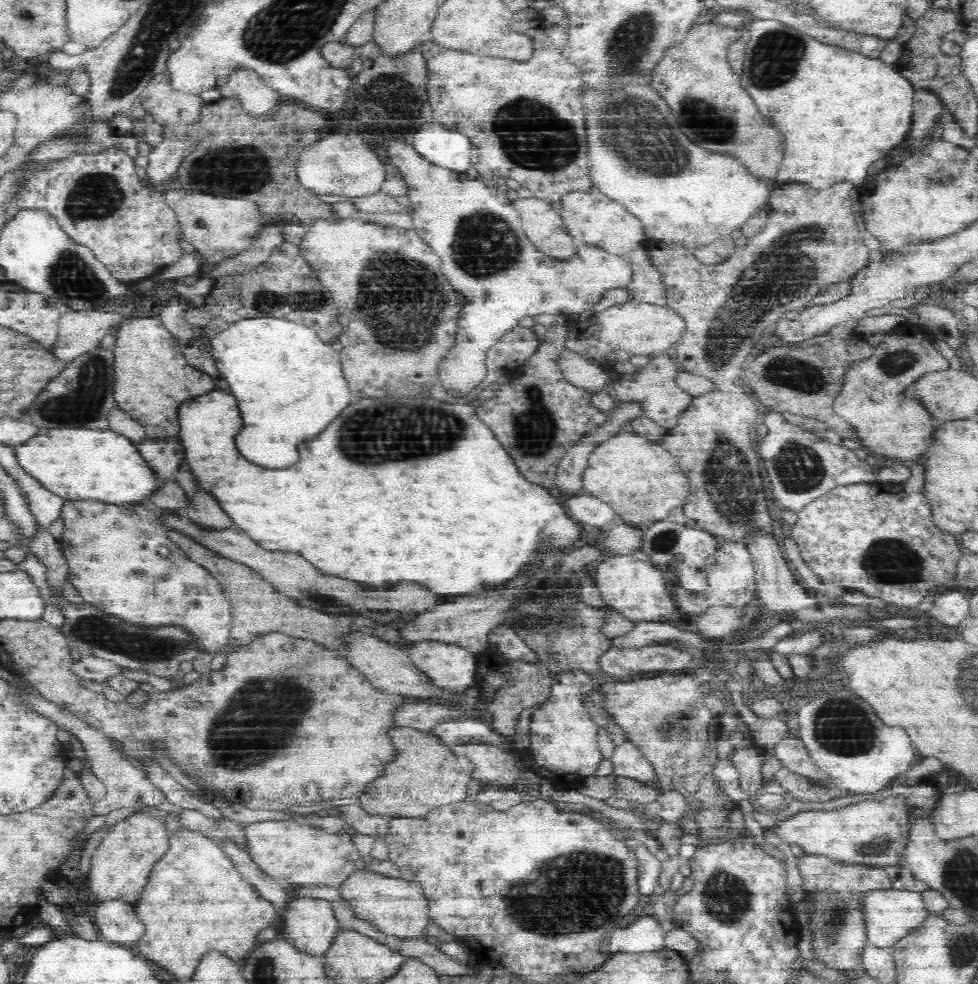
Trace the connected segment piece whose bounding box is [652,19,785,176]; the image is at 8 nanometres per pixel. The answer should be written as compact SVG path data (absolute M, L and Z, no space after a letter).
M714 19L692 25L684 42L668 50L660 62L652 88L666 100L682 132L694 144L736 156L758 176L776 176L785 148L783 134L759 111L748 92L744 92L728 60L731 44L740 40L747 30L747 22L738 28L718 24Z

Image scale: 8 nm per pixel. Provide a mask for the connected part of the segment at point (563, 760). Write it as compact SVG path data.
M562 668L562 672L550 672L550 696L547 701L533 712L530 724L530 746L527 756L540 768L546 768L550 772L566 772L566 774L594 775L600 761L603 759L597 743L598 729L596 722L582 702L583 698L593 692L596 686L595 678L586 668Z

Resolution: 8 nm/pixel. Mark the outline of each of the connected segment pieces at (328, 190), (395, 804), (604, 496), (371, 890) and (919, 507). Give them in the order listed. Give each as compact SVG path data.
M340 127L326 135L320 144L314 144L299 156L296 168L302 186L320 194L368 196L383 187L388 178L387 165L378 154L364 143L360 135Z
M394 725L390 729L394 740L396 754L392 760L382 766L380 776L372 778L361 793L361 807L372 814L390 817L421 817L425 818L431 810L464 800L468 783L471 781L474 765L465 756L458 756L453 747L446 744L441 736L430 731L412 728L411 725Z
M620 431L595 447L588 457L581 483L585 492L607 502L618 519L640 526L666 519L673 508L684 504L690 486L690 479L678 461L662 444L634 431Z
M366 868L350 872L338 888L349 910L360 920L388 935L420 937L428 924L427 900L422 888L402 878L384 876Z
M910 464L910 468L912 476L903 483L839 485L797 512L797 521L786 533L797 542L802 560L823 584L857 589L869 596L879 597L886 603L903 607L918 606L920 600L930 592L944 593L943 584L954 585L956 562L961 556L957 538L940 530L932 522L932 513L923 494L923 466Z

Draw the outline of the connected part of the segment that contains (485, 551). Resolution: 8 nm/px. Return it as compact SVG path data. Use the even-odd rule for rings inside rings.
M215 387L215 388L213 388L213 389L212 389L212 390L210 390L210 391L208 391L208 392L206 392L206 393L204 393L204 394L200 394L200 396L198 396L198 398L192 398L192 400L186 400L186 402L184 402L184 404L182 404L182 406L180 406L180 430L179 430L179 434L178 434L178 435L179 435L179 436L180 436L180 437L181 437L181 441L182 441L182 442L183 442L183 445L184 445L184 448L185 448L185 449L186 449L186 456L185 456L185 458L186 458L186 460L188 460L188 464L189 464L189 466L190 466L190 470L192 470L192 473L193 473L193 475L192 475L192 477L193 477L193 478L196 478L196 479L198 479L198 485L200 485L200 487L202 487L202 489L204 489L204 490L206 490L206 492L211 492L211 493L212 493L212 494L213 494L213 495L214 495L214 496L215 496L215 497L216 497L216 498L217 498L217 499L218 499L218 502L220 502L220 506L222 506L222 508L224 508L224 509L225 509L225 511L226 511L226 512L227 512L227 513L228 513L228 514L230 514L230 515L231 515L231 517L232 517L232 520L233 520L233 521L234 521L234 522L235 522L235 524L236 524L236 525L237 525L237 526L239 526L239 527L240 527L240 528L241 528L241 529L242 529L242 530L244 530L244 532L246 532L246 534L249 534L249 535L250 535L250 538L253 538L253 539L254 539L254 540L255 540L255 541L256 541L256 542L258 542L258 544L262 544L262 545L263 545L263 547L264 547L264 548L267 548L267 549L276 549L276 548L288 548L288 550L294 550L294 552L300 552L300 554L302 554L302 556L304 556L304 558L306 558L306 560L312 560L312 564L316 564L316 566L318 566L318 568L324 568L324 572L336 572L336 576L344 576L344 578L350 578L350 580L358 580L358 582L368 582L368 584L370 584L370 585L374 585L374 587L384 587L384 586L387 586L387 585L392 585L392 584L388 584L388 582L402 582L402 580L410 580L410 582L418 582L418 584L422 584L422 586L426 586L426 588L428 588L428 590L431 590L431 591L432 591L432 592L433 592L433 593L435 593L435 594L436 594L436 595L437 595L437 596L446 596L446 594L468 594L468 592L482 592L482 593L491 593L491 592L492 592L492 591L498 591L498 592L500 592L500 591L503 591L503 590L504 590L504 589L505 589L505 588L508 588L508 587L515 587L515 584L516 584L516 582L524 582L524 584L526 584L526 582L532 582L532 580L534 580L534 576L536 576L536 570L538 570L538 568L539 568L539 567L540 567L540 565L541 565L541 564L542 564L542 562L544 562L544 560L546 560L546 559L548 559L548 558L549 558L549 557L550 557L550 556L554 556L554 554L558 554L558 552L562 552L562 550L566 550L566 548L568 548L568 547L569 547L569 546L572 546L572 544L574 544L574 542L576 542L576 540L578 540L578 539L579 539L579 538L580 538L580 536L582 536L582 529L585 529L585 530L586 530L586 529L589 529L589 527L587 527L587 526L586 526L586 525L585 525L585 524L584 524L584 523L582 523L582 522L579 522L579 521L578 521L578 520L576 520L576 519L574 519L574 518L573 518L573 517L572 517L572 516L571 516L571 515L570 515L570 514L569 514L569 513L568 513L568 510L567 510L567 509L566 509L566 507L565 507L565 506L564 506L564 504L563 504L563 501L562 501L562 496L561 496L561 495L560 495L560 494L559 494L559 493L557 493L557 492L556 492L556 491L555 491L555 490L552 490L552 492L550 492L550 490L548 490L548 487L544 487L544 486L543 486L543 485L542 485L542 484L536 484L536 482L530 482L530 481L528 481L528 478L527 478L527 477L526 477L526 476L524 476L524 474L523 474L523 473L520 473L520 470L518 470L518 466L516 466L516 462L514 462L514 458L512 458L512 456L510 456L510 454L508 454L508 452L506 452L506 448L504 448L504 446L502 446L502 444L500 444L500 442L498 442L498 438L496 438L496 436L494 436L494 432L492 432L492 430L490 430L490 428L488 428L488 426L486 426L486 424L484 424L484 422L482 422L482 420L480 420L480 418L478 418L478 416L476 416L476 412L474 412L474 406L470 406L470 404L448 404L448 402L440 402L440 400L436 400L436 398L422 398L422 396L382 396L382 398L368 398L368 396L366 396L366 398L360 398L360 400L356 400L356 402L352 402L352 404L350 404L350 406L348 406L348 408L344 408L344 412L340 412L340 416L338 416L338 418L336 418L336 420L332 420L332 422L330 422L330 424L328 424L328 426L326 426L326 428L324 428L324 430L322 430L322 432L320 432L320 434L318 434L318 436L316 436L316 438L312 438L312 440L306 440L306 442L302 442L302 444L300 444L300 446L299 446L299 448L300 448L300 460L298 460L298 462L296 462L296 464L294 464L294 466L290 466L290 468L270 468L270 467L269 467L269 466L264 466L264 465L263 465L263 464L258 464L258 463L257 463L257 462L256 462L256 461L254 461L254 460L248 460L248 459L247 459L247 457L246 457L246 456L244 456L244 455L243 455L243 454L242 454L242 453L241 453L241 452L240 452L240 451L239 451L239 448L238 448L238 447L237 447L237 444L236 444L236 441L235 441L235 436L236 436L236 435L238 435L238 434L239 434L239 432L240 432L240 431L242 431L242 430L243 430L243 429L244 429L244 428L247 428L247 427L246 427L246 426L245 426L245 424L244 424L244 419L243 419L243 414L242 414L242 411L240 411L240 401L238 401L238 399L237 399L237 398L236 398L236 397L235 397L235 393L234 393L234 392L231 392L231 393L230 393L230 392L226 392L226 391L222 391L222 390L220 390L220 389L218 389L218 388L216 388L216 387Z

